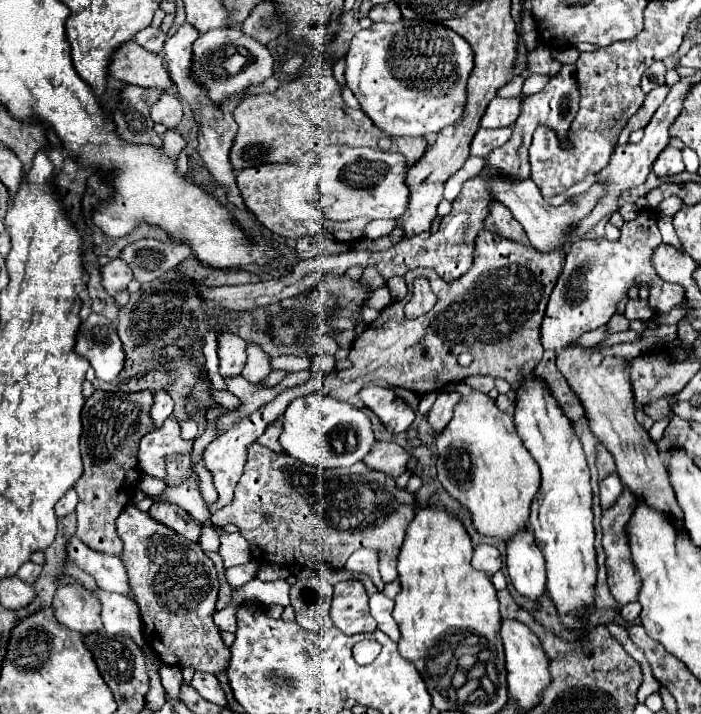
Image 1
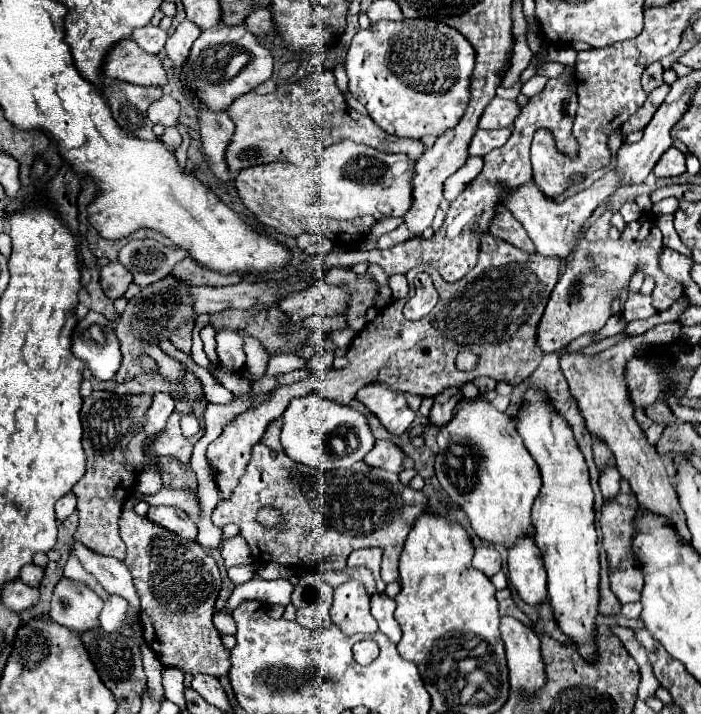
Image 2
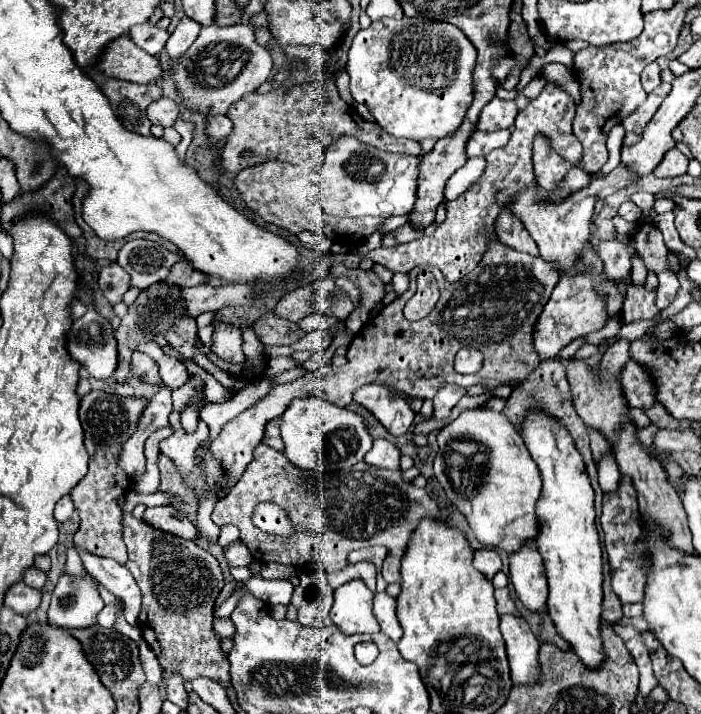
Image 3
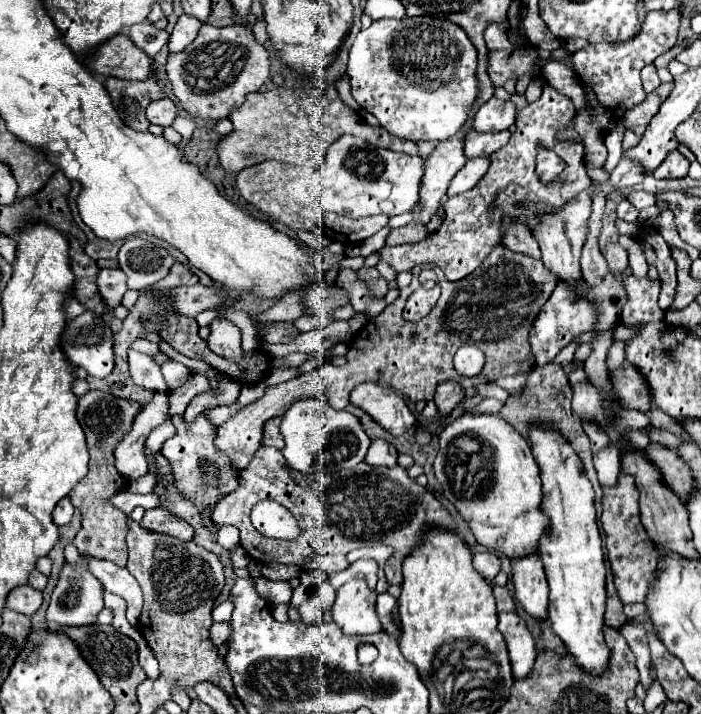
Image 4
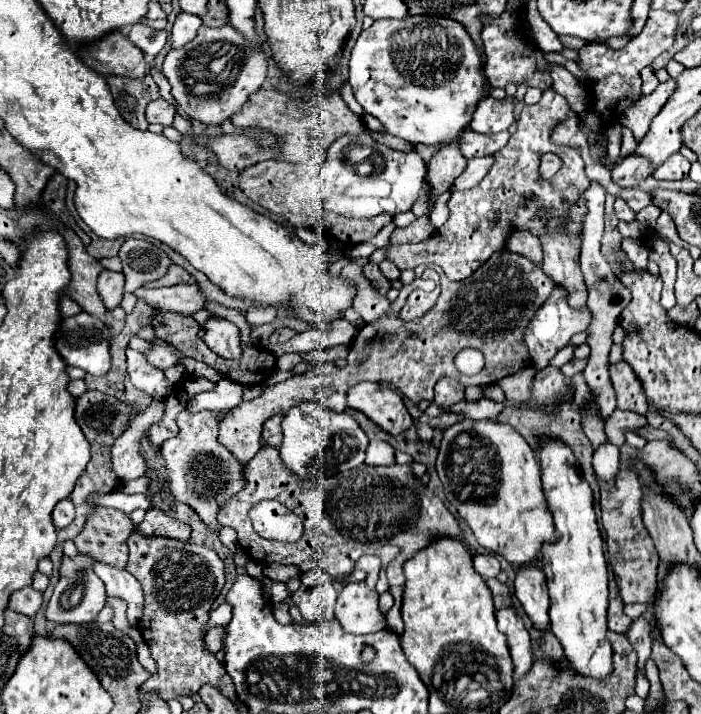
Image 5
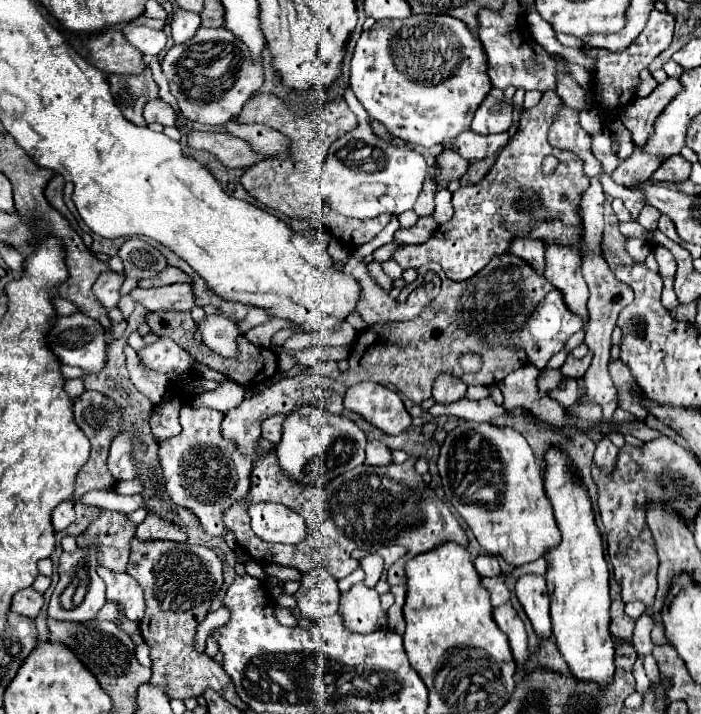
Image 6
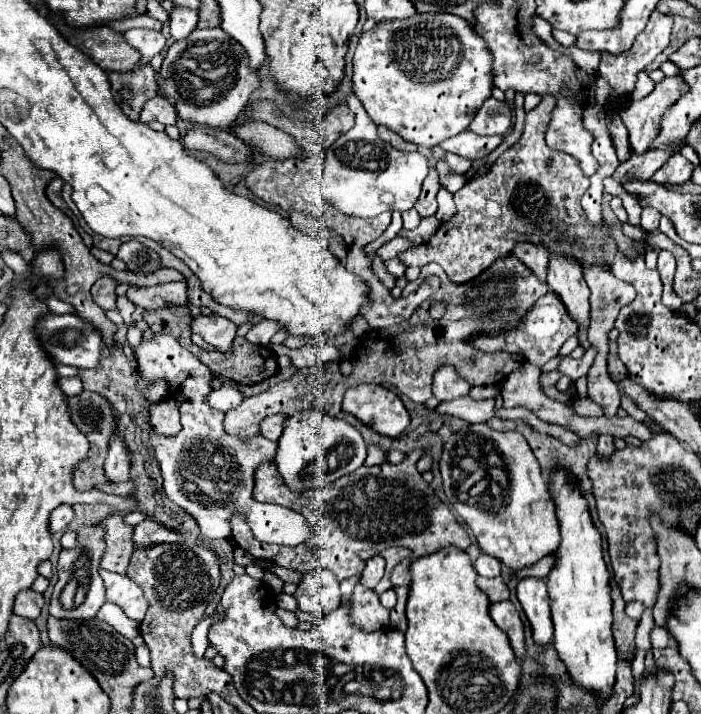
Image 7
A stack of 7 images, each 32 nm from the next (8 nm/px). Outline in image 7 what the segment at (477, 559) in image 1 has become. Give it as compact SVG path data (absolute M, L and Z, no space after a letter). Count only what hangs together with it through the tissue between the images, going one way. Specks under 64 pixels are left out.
M480 554L474 568L480 576L488 576L488 578L500 576L500 562L494 556L488 556L488 554Z

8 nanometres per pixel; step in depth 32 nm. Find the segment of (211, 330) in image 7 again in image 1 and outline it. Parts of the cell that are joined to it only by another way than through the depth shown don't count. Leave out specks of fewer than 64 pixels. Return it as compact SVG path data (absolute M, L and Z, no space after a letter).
M220 332L218 336L220 348L220 376L222 378L234 378L242 374L246 366L246 342L230 332Z

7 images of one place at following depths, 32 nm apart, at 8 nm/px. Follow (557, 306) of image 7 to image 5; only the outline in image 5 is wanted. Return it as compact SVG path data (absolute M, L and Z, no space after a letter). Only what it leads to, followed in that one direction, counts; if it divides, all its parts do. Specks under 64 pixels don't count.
M554 288L550 298L542 304L542 308L536 312L532 322L528 324L526 336L524 336L526 346L530 350L530 356L532 356L532 362L536 364L536 368L548 366L548 362L556 356L556 352L562 350L574 334L588 330L590 322L592 322L592 312L588 310L588 306L572 308L568 304L568 292L564 292L564 288Z

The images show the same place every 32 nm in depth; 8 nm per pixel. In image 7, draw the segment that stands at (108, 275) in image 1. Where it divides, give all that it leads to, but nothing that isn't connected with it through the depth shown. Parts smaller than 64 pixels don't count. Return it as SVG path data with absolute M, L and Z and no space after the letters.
M102 276L94 286L92 286L92 296L96 300L96 304L104 310L112 310L116 308L116 286L120 282L112 276Z

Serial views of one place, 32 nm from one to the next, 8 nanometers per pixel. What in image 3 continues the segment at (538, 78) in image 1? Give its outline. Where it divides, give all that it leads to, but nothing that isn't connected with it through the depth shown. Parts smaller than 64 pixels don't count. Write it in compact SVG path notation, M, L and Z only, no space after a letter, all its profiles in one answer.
M534 76L534 78L524 86L522 94L528 96L528 98L532 100L532 98L536 98L536 96L540 94L540 90L542 90L544 86L546 86L546 78L542 78L542 76Z

